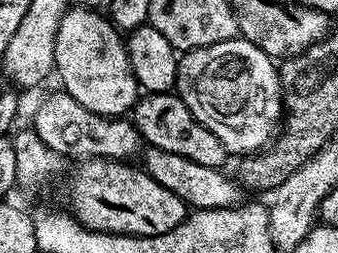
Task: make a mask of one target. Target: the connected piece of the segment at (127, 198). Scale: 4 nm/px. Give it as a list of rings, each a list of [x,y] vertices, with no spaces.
[[[104,157],[81,161],[73,173],[73,190],[69,193],[73,200],[71,213],[76,221],[96,233],[122,233],[128,237],[154,237],[179,227],[179,223],[183,223],[187,216],[187,206],[183,199],[179,199],[179,195],[171,195],[171,191],[155,183],[155,179],[151,179],[151,175],[147,175],[144,168],[134,165],[123,161],[107,161]]]

